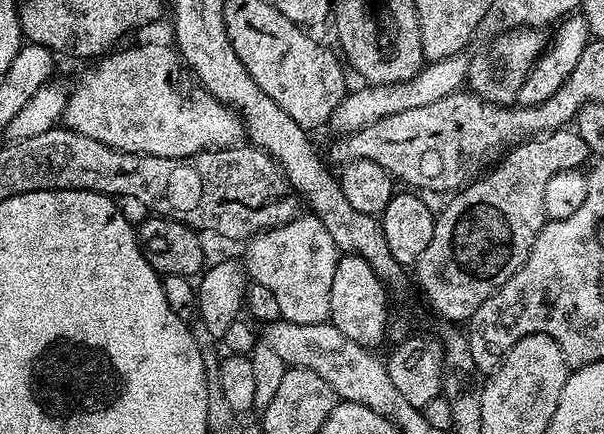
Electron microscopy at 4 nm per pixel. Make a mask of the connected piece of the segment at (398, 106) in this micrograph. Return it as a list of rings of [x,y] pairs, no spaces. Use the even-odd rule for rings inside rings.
[[[465,53],[450,56],[439,62],[423,65],[420,73],[410,82],[397,82],[387,86],[359,85],[359,90],[351,89],[342,103],[332,112],[328,126],[335,130],[335,135],[345,136],[374,124],[384,116],[396,112],[408,112],[408,108],[424,108],[432,100],[444,100],[444,96],[457,94],[468,82],[468,58]]]

